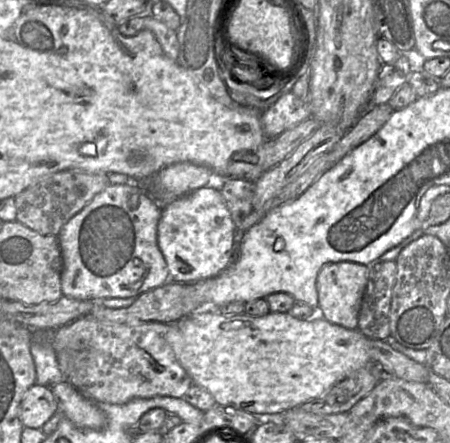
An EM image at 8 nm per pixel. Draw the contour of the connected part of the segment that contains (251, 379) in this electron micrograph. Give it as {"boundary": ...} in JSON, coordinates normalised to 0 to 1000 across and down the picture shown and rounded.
{"boundary":[[[444,698],[420,716],[371,731],[373,772],[429,869],[462,880],[482,912],[564,935],[576,953],[609,946],[642,923],[716,896],[773,847],[827,815],[818,797],[818,761],[796,743],[764,740],[709,711],[667,722],[640,704],[600,704],[567,716],[547,707],[498,711],[484,698]]]}

